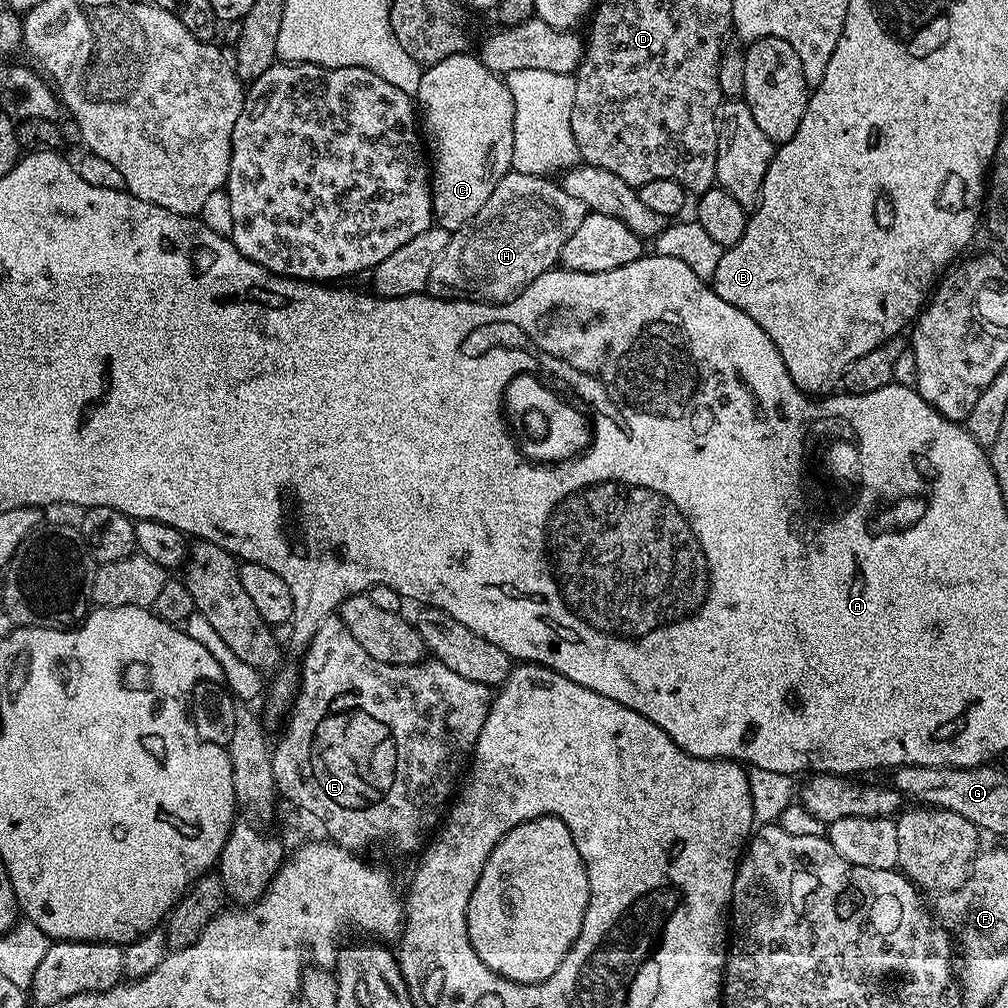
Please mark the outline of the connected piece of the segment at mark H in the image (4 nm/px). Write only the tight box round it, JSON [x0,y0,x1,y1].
[427,172,589,304]

